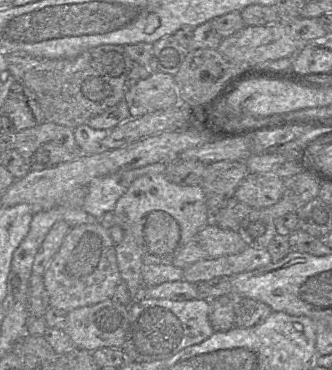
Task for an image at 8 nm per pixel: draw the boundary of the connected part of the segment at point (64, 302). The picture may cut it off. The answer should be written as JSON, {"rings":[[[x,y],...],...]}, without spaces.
{"rings":[[[99,222],[71,227],[43,274],[49,305],[70,312],[112,299],[118,284],[123,281],[115,246],[106,224]]]}

